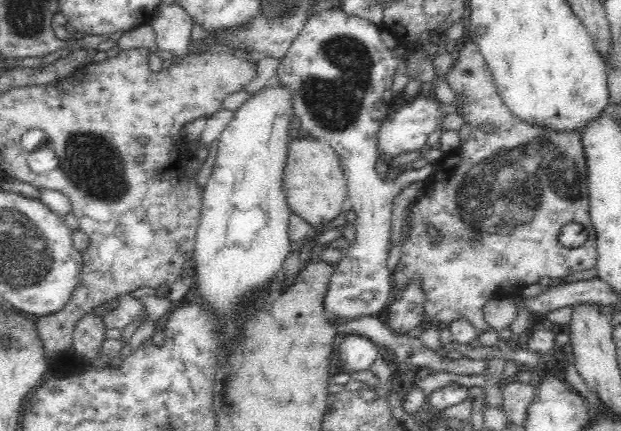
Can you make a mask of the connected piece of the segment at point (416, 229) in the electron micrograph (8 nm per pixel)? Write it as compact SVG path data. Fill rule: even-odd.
M468 41L458 54L458 59L448 72L447 81L450 89L458 97L464 95L466 97L465 104L460 104L462 109L462 116L465 122L470 125L469 138L460 145L456 151L452 153L445 153L442 158L434 162L434 174L430 175L424 182L423 189L417 194L413 202L406 208L406 215L404 216L404 224L408 224L408 235L404 238L401 246L401 257L395 270L392 272L393 297L400 294L402 286L408 282L421 282L426 302L424 304L424 311L429 321L434 323L450 322L454 318L467 318L472 326L478 331L487 331L489 325L483 317L483 307L494 296L510 296L510 288L517 288L517 286L526 286L532 283L537 283L539 278L547 276L548 278L559 278L573 274L580 270L590 270L594 268L597 262L596 258L596 233L594 227L587 215L587 196L586 188L588 188L587 167L585 162L584 149L582 149L582 141L580 134L576 132L560 132L547 126L538 126L538 124L528 124L522 119L514 116L512 112L504 105L498 93L495 80L493 78L490 68L487 66L486 60L479 52L478 46L473 41ZM572 221L578 223L586 229L588 238L584 240L584 244L576 246L576 248L566 248L560 244L558 235L560 229ZM426 224L431 224L432 227L438 229L436 236L431 236L426 230Z

